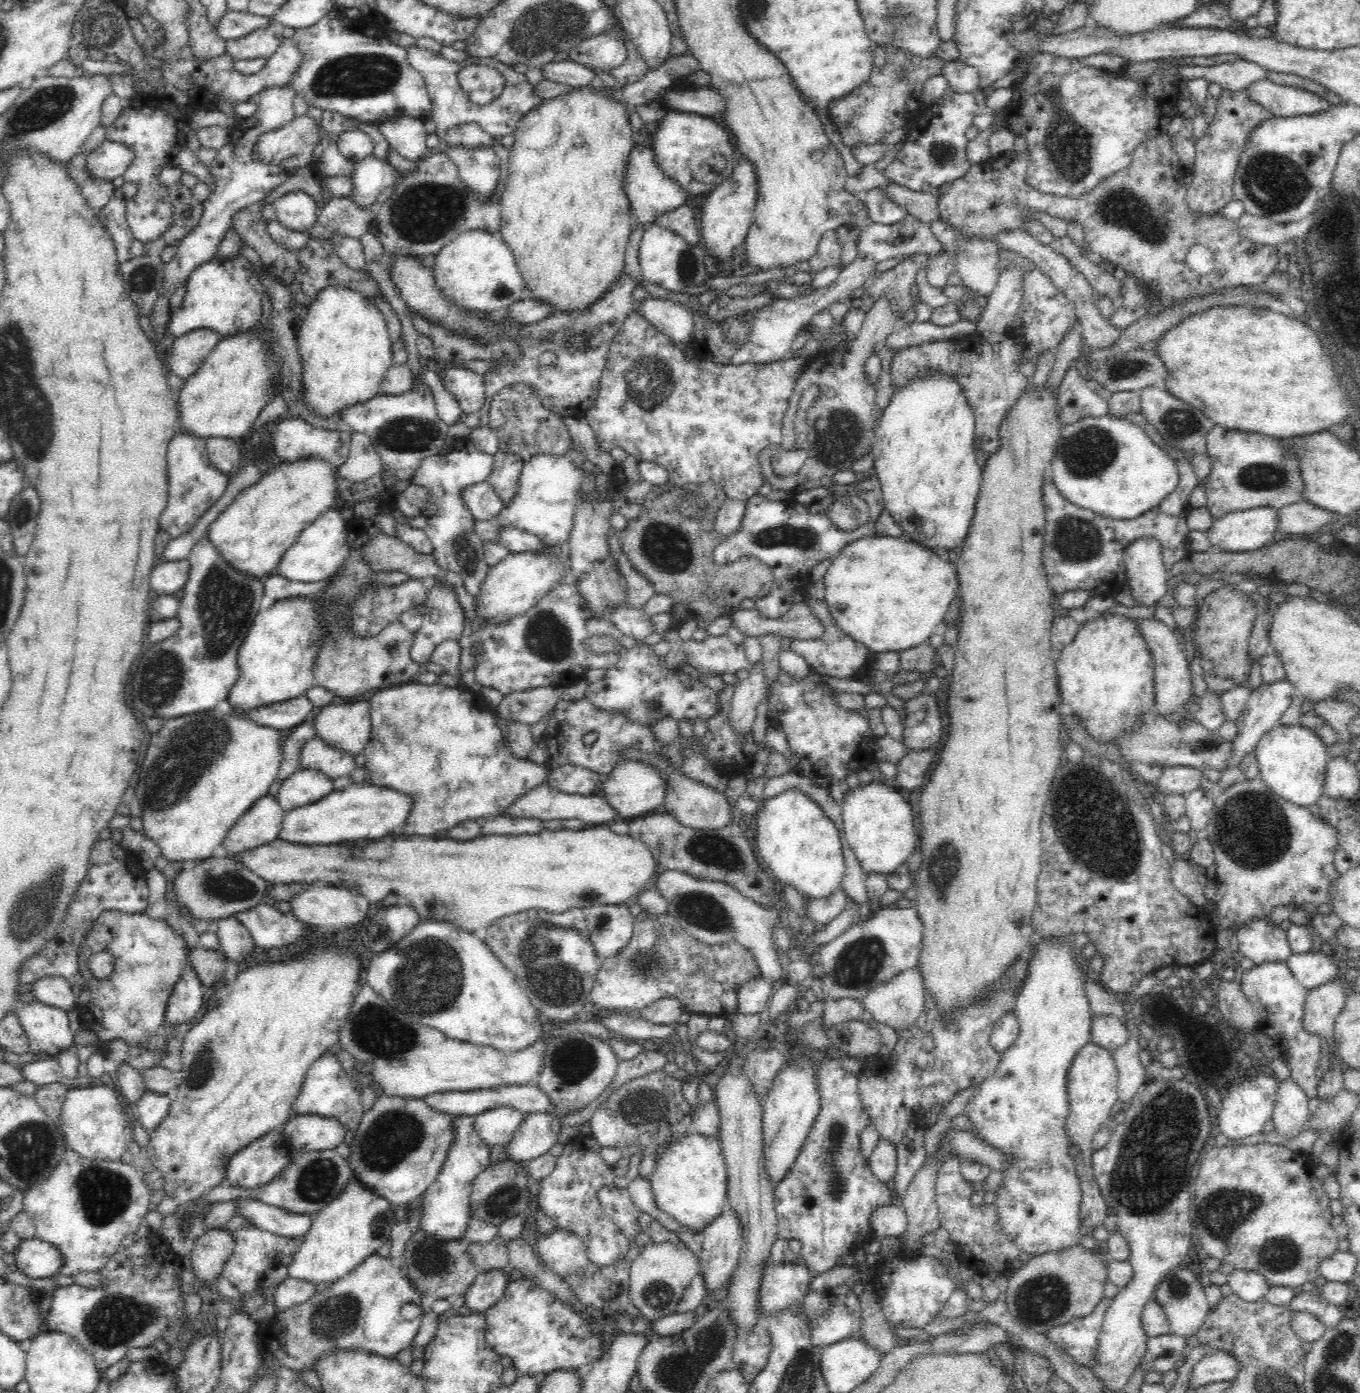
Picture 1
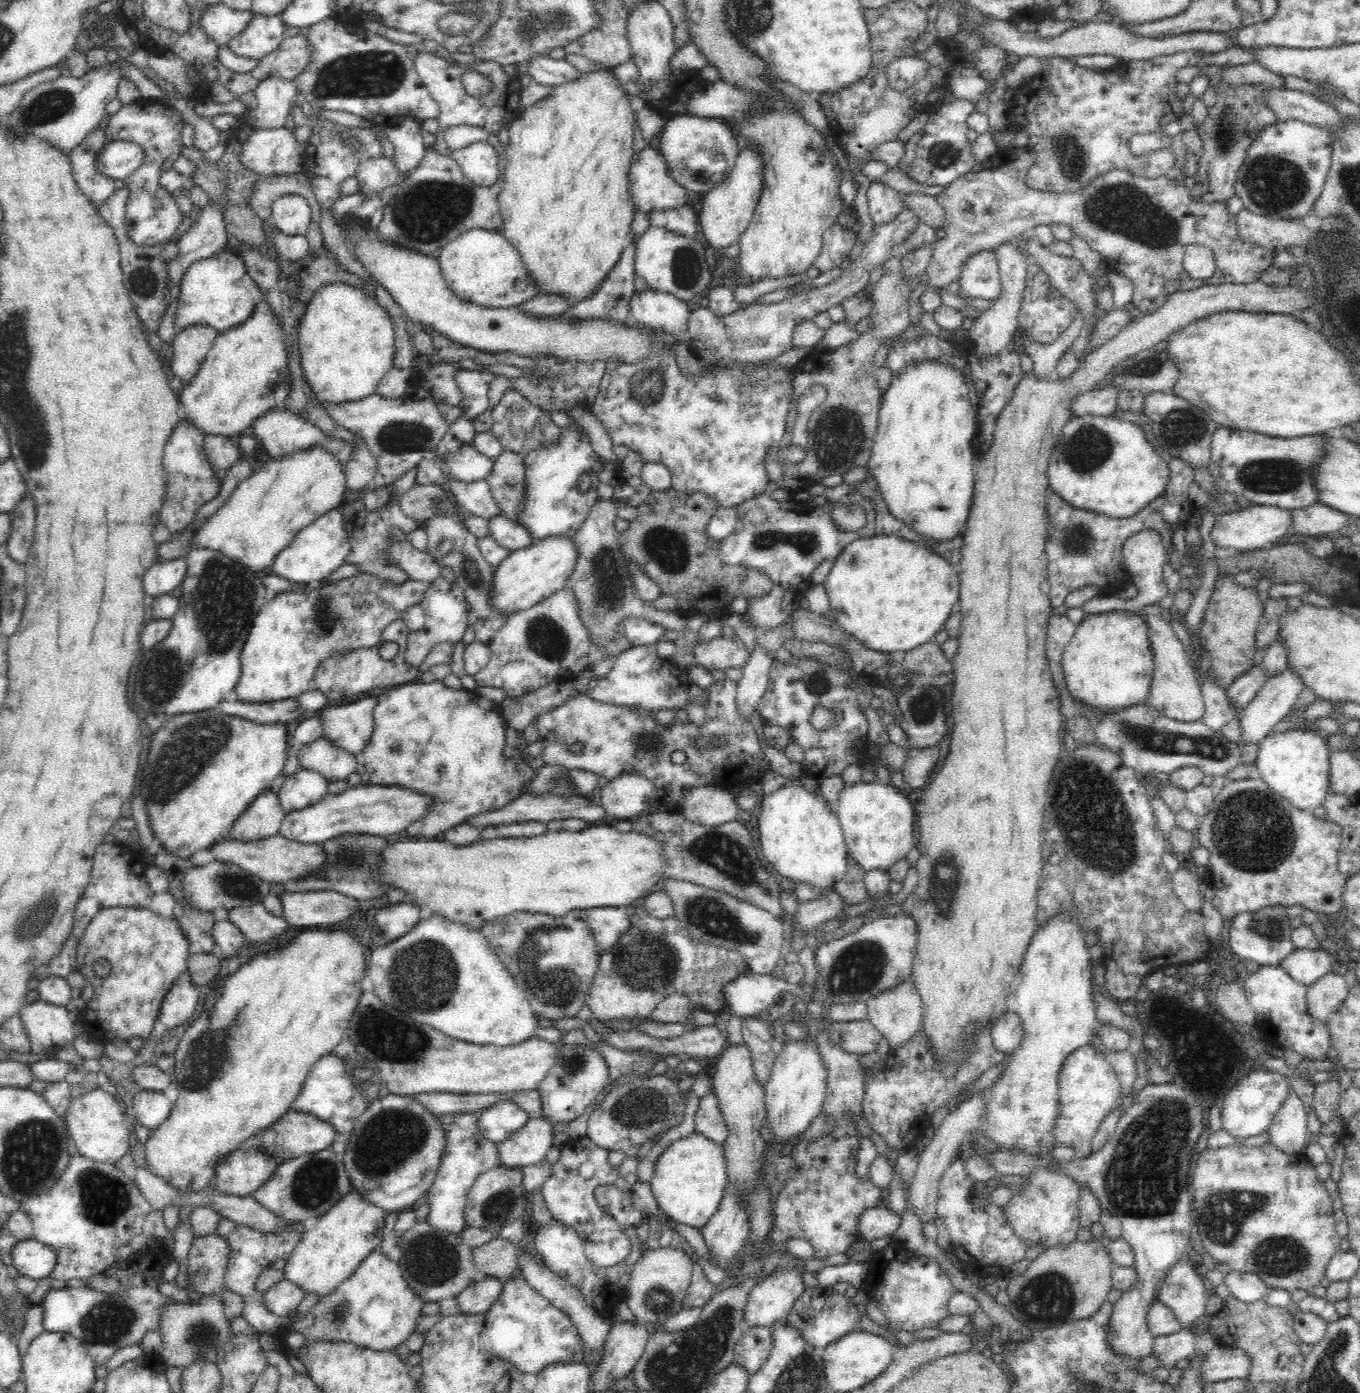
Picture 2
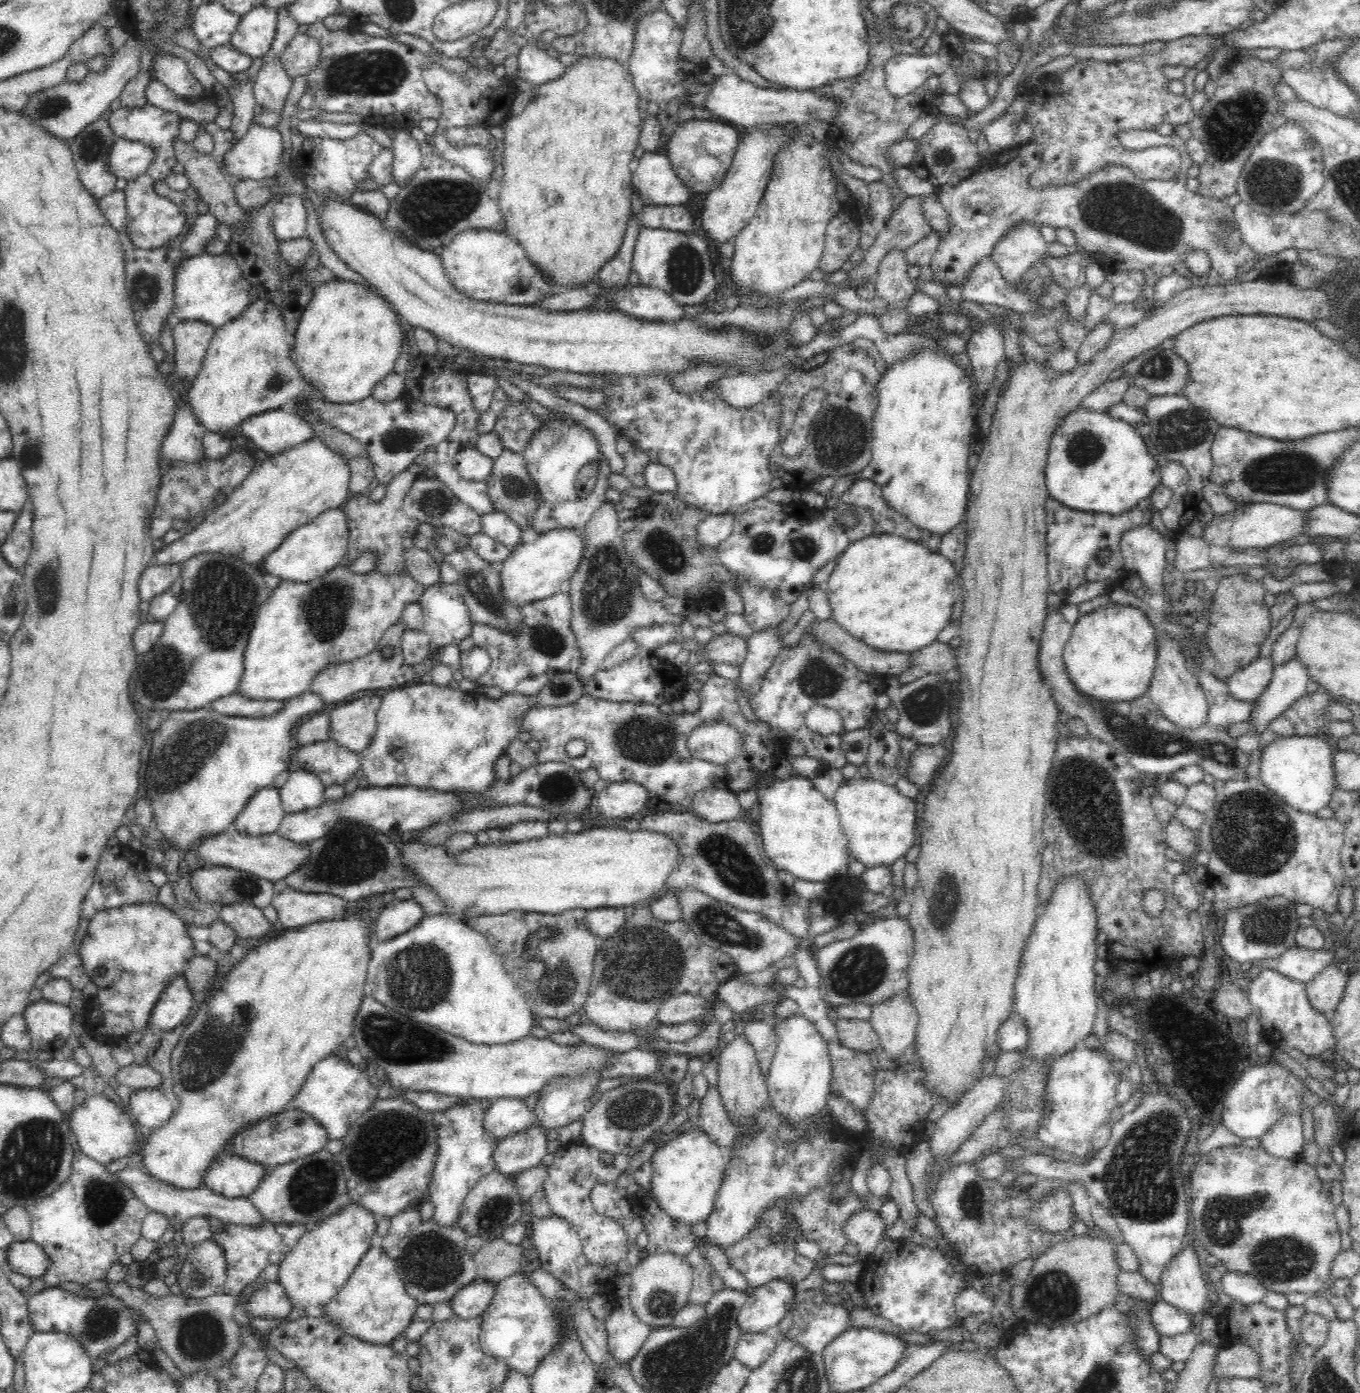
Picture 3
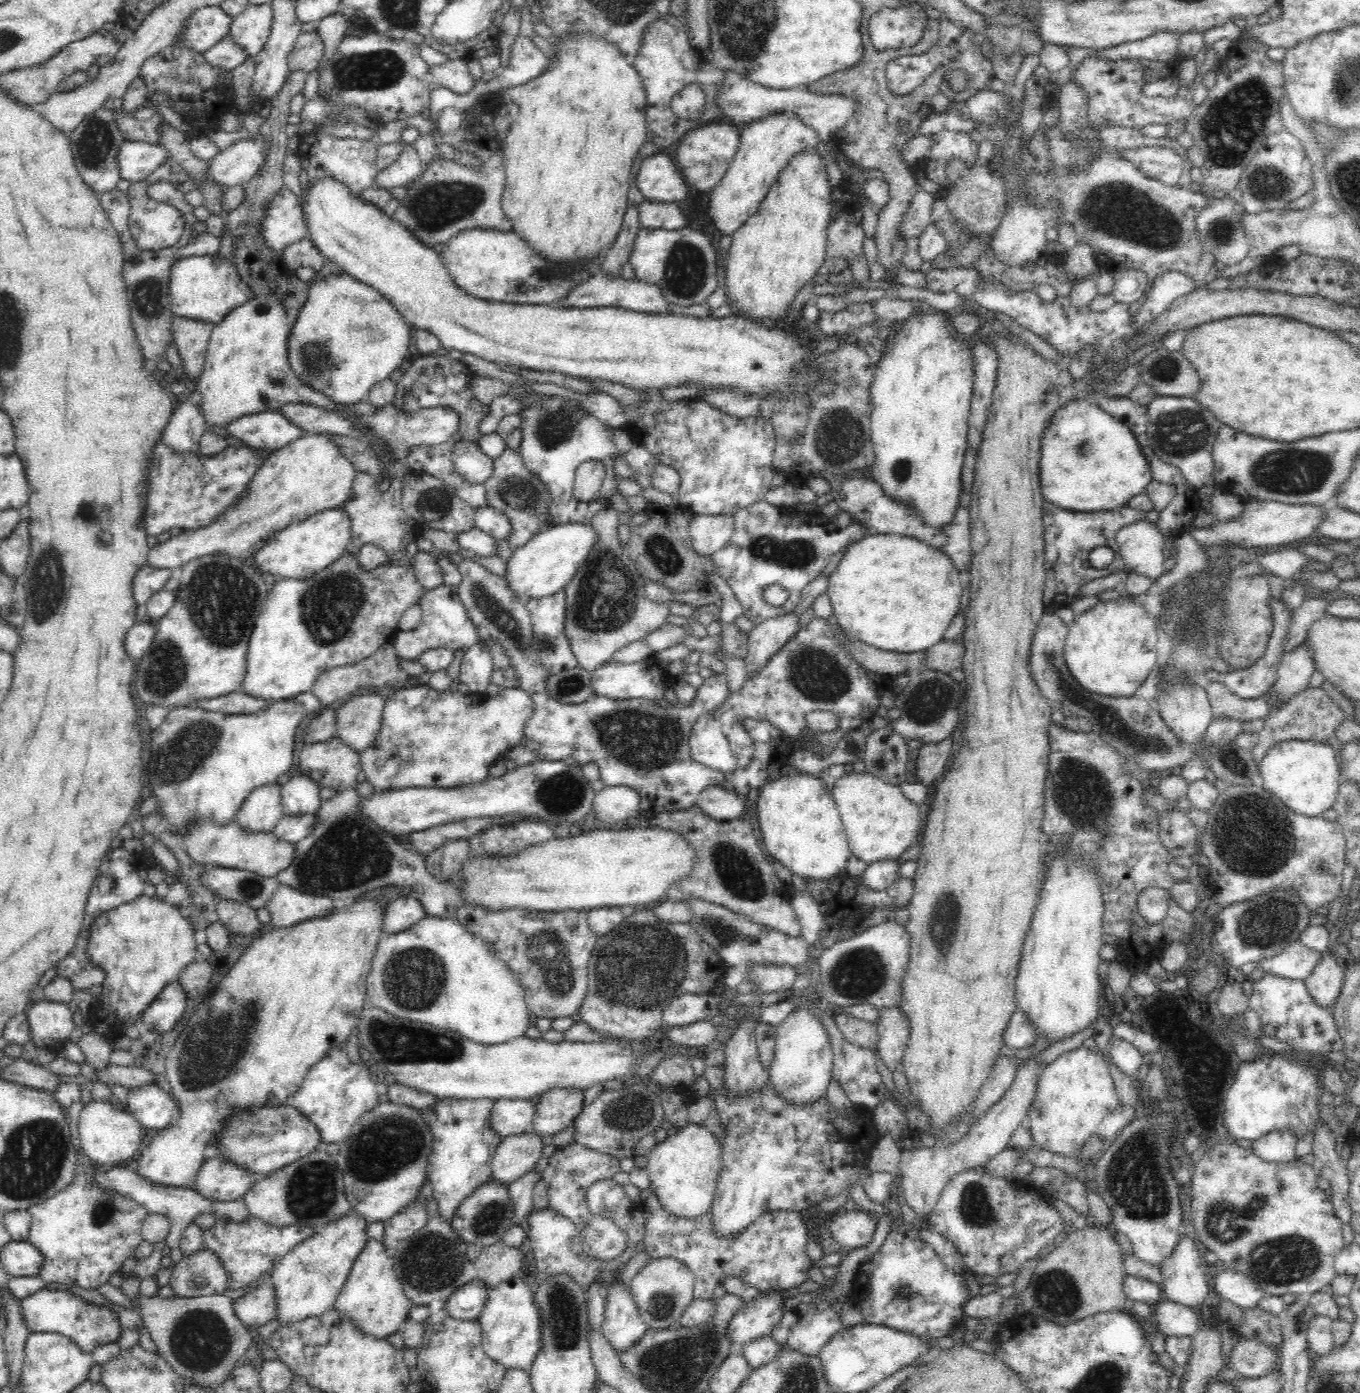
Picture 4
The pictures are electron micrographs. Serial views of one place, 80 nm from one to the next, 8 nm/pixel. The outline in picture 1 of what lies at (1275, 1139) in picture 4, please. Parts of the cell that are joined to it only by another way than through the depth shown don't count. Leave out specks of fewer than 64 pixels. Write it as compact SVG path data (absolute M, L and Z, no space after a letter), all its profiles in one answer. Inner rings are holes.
M1284 1080L1280 1085L1270 1119L1277 1136L1282 1136L1286 1142L1298 1138L1304 1131L1309 1117L1308 1097L1293 1080Z

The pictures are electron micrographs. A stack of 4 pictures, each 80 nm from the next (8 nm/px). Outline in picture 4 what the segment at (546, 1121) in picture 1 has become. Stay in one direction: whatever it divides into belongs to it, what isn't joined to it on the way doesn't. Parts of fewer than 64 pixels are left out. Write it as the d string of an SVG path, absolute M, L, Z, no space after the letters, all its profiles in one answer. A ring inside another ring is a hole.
M524 1133L502 1139L492 1157L491 1178L494 1183L510 1184L532 1171L542 1158L542 1139L536 1133Z

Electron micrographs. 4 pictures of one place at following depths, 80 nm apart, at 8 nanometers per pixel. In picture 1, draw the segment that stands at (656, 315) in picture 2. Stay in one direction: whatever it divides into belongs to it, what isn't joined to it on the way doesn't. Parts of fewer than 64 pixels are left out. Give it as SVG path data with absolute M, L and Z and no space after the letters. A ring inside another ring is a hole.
M648 296L635 304L634 311L650 322L658 332L670 337L677 345L689 345L692 340L692 310L670 298Z

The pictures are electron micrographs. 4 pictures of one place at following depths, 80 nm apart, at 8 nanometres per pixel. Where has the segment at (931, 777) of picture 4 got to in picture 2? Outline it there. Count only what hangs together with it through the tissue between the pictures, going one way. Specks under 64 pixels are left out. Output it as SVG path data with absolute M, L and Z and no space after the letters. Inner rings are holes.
M939 746L910 747L906 751L906 760L901 769L903 779L910 788L924 787L930 780L934 766L938 764L938 758L940 758Z

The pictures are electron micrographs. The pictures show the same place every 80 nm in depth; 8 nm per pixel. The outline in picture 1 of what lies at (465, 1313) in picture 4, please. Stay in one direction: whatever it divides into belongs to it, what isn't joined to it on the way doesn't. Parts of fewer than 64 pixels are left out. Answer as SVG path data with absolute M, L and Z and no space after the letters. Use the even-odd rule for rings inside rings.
M491 1270L490 1272L477 1273L477 1276L462 1294L464 1306L475 1313L483 1313L490 1306L494 1306L502 1298L506 1285L510 1279L510 1271Z

